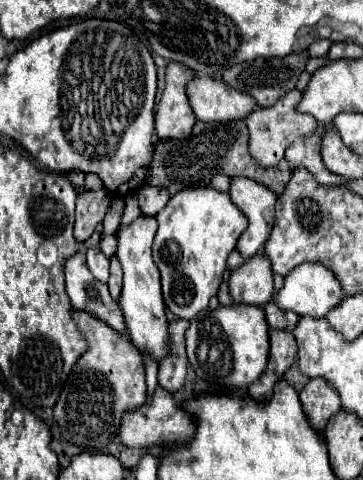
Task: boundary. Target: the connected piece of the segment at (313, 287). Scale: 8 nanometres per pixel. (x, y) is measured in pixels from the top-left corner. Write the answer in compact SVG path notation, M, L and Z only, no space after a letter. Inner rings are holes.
M304 262L298 268L294 268L286 280L282 290L276 292L276 304L282 310L294 310L300 316L312 316L312 318L324 318L332 308L336 308L344 300L342 286L334 272L326 268L320 262Z

